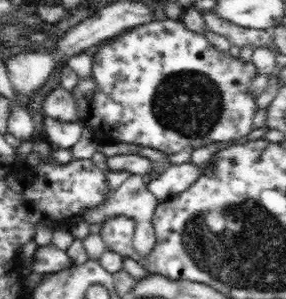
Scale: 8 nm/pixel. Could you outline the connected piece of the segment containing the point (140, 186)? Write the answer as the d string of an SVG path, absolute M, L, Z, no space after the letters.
M130 173L129 177L117 189L113 189L111 194L107 194L105 202L98 204L96 207L87 207L81 220L89 224L103 222L116 215L122 215L126 218L131 218L136 222L136 239L135 250L139 256L144 257L153 250L155 246L156 236L152 225L152 219L155 214L155 207L157 206L155 196L149 193L147 186L141 175Z

